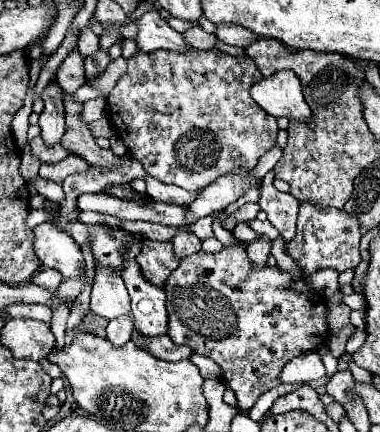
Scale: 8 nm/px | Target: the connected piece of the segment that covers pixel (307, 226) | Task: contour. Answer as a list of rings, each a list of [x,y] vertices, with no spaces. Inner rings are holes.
[[[302,202],[298,210],[296,236],[286,244],[286,254],[296,260],[304,274],[312,274],[322,268],[344,272],[348,268],[356,268],[360,262],[360,238],[360,222],[346,210],[318,208],[312,202]]]

